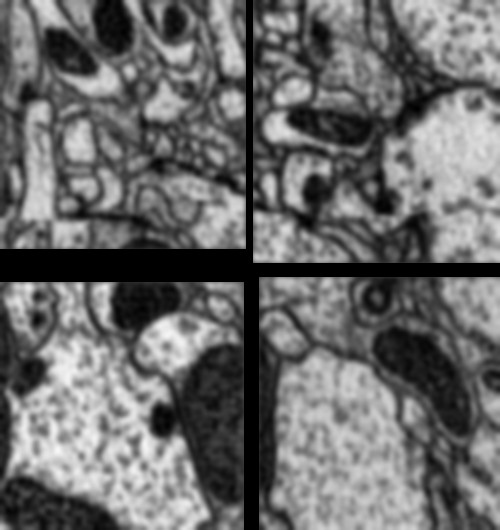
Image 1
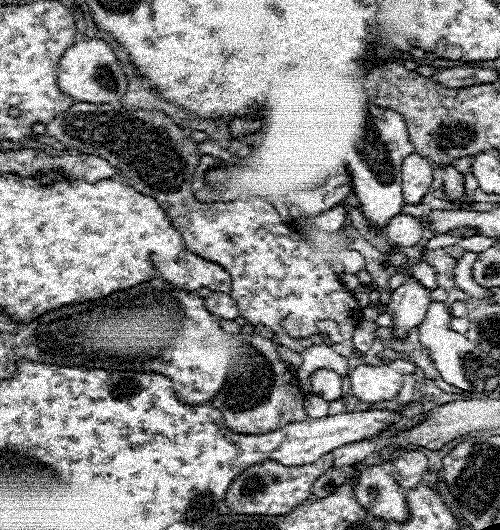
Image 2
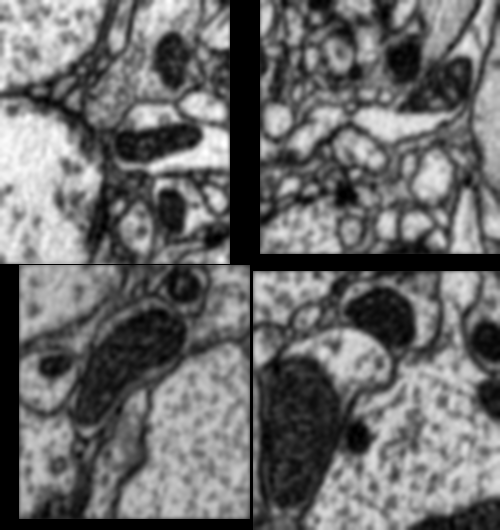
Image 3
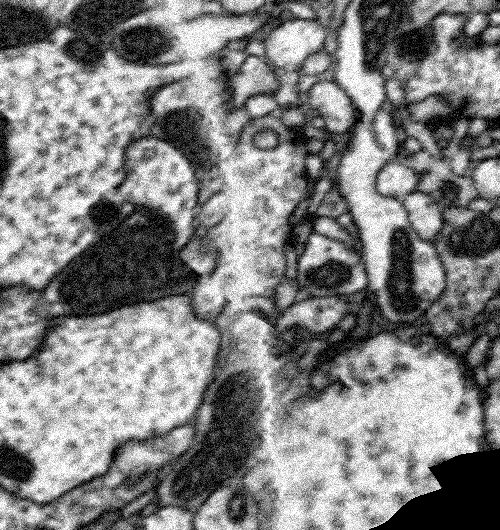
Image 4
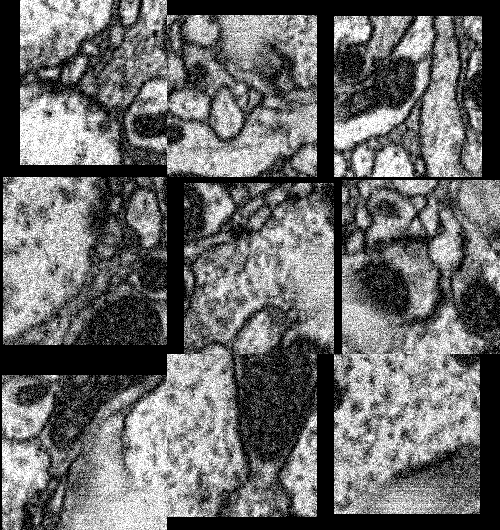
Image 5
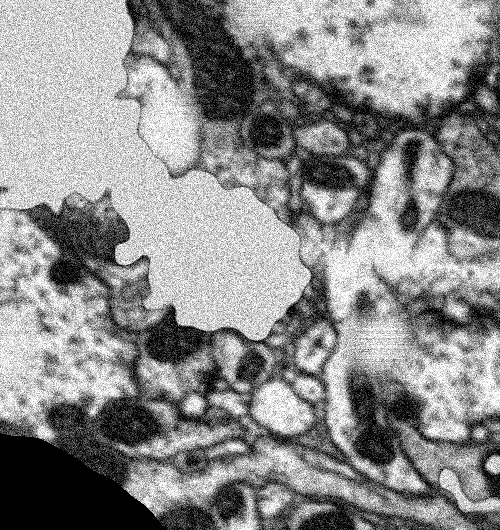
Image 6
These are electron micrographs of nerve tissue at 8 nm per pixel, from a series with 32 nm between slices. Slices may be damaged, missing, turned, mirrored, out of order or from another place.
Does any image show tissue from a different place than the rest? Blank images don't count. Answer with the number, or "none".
none

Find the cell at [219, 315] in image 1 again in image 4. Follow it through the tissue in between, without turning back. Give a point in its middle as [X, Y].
[211, 216]

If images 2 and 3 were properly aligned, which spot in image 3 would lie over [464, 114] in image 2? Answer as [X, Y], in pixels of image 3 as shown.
[153, 43]

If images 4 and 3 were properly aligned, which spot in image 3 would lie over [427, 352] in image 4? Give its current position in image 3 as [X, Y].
[73, 137]

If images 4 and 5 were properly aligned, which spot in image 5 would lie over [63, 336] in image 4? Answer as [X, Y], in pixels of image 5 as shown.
[227, 471]

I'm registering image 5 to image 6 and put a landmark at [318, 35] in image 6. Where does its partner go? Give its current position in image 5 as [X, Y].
[49, 254]

